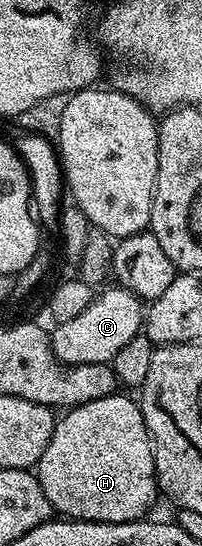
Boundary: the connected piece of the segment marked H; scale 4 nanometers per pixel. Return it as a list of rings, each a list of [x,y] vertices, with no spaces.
[[[114,395],[76,405],[58,420],[53,428],[51,443],[37,461],[35,472],[43,487],[43,495],[58,514],[74,521],[102,521],[127,523],[140,521],[159,497],[157,472],[153,458],[153,440],[145,426],[141,406],[129,397]]]

